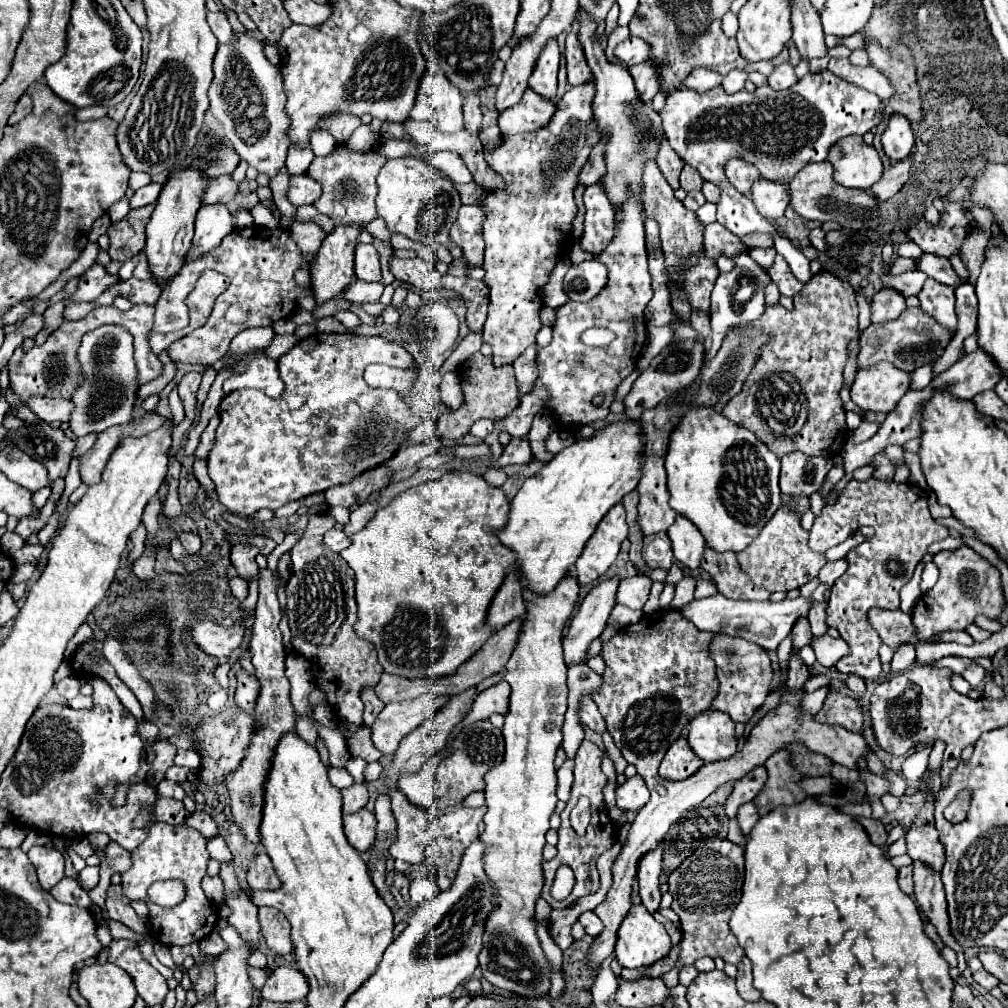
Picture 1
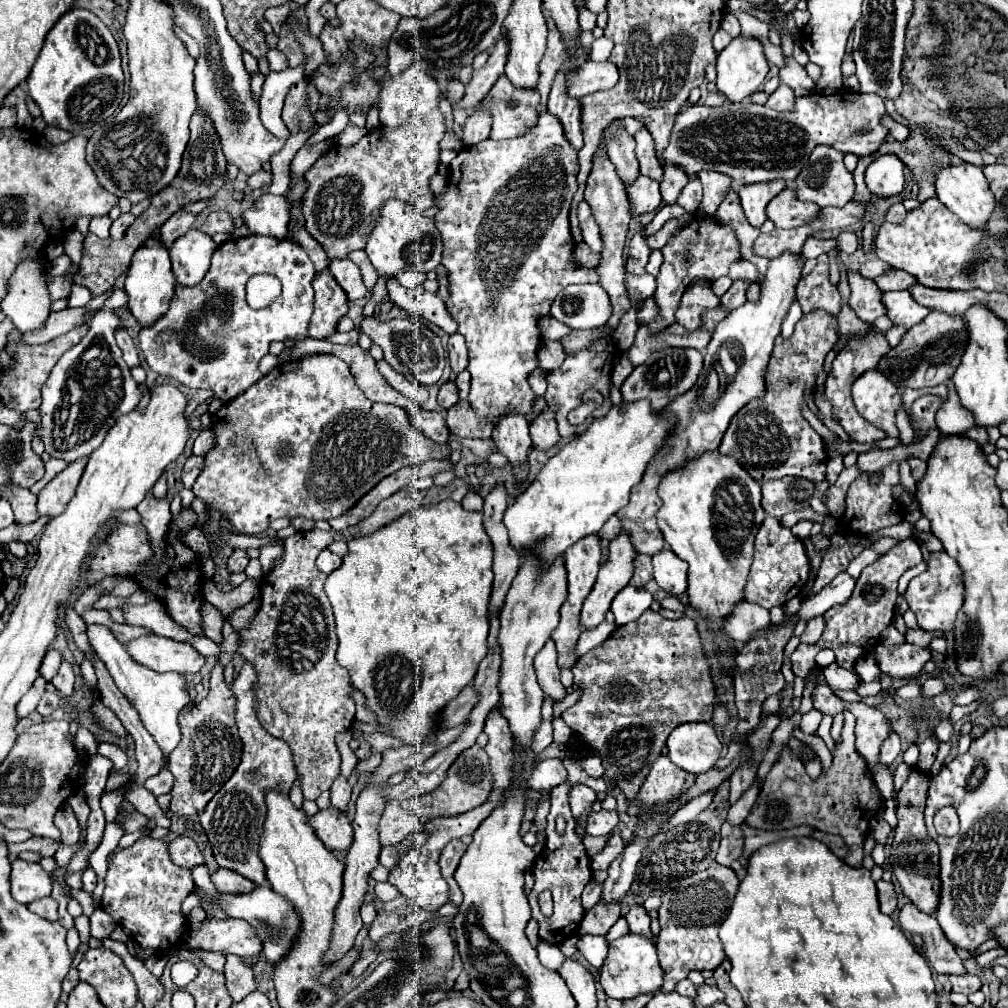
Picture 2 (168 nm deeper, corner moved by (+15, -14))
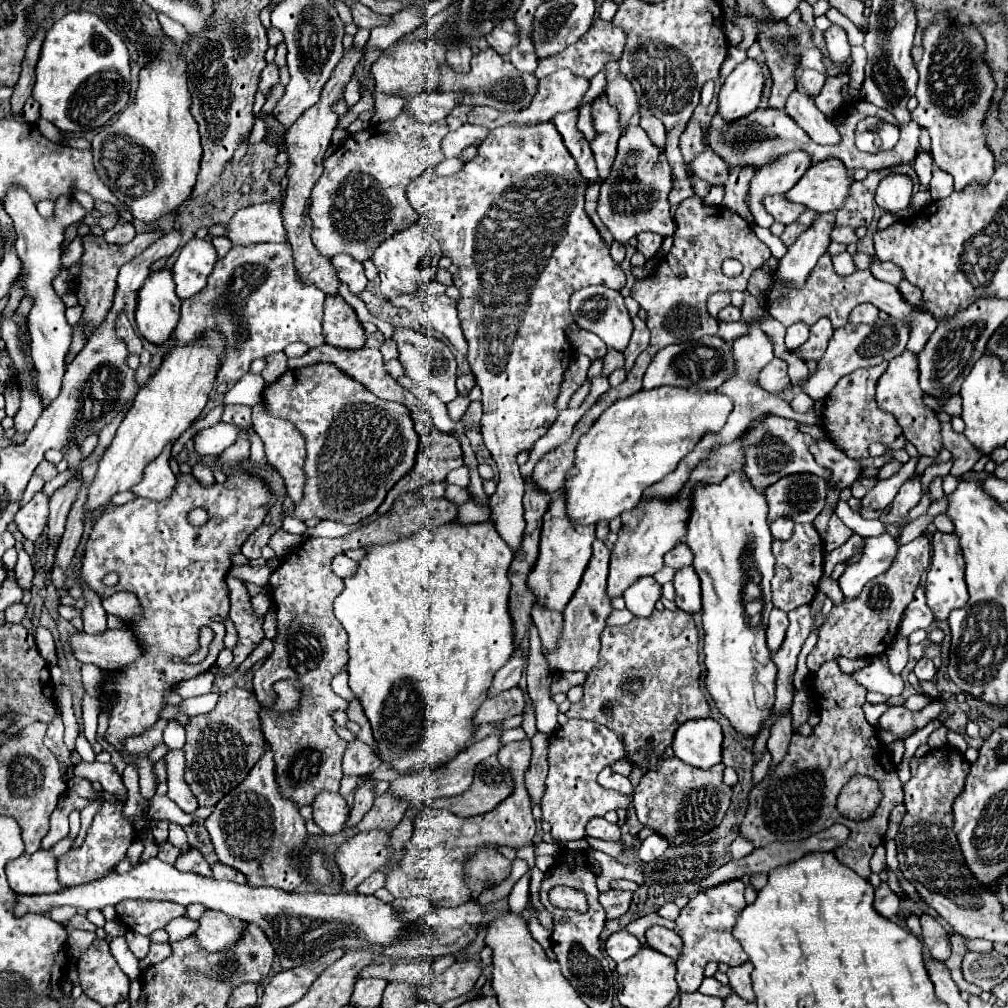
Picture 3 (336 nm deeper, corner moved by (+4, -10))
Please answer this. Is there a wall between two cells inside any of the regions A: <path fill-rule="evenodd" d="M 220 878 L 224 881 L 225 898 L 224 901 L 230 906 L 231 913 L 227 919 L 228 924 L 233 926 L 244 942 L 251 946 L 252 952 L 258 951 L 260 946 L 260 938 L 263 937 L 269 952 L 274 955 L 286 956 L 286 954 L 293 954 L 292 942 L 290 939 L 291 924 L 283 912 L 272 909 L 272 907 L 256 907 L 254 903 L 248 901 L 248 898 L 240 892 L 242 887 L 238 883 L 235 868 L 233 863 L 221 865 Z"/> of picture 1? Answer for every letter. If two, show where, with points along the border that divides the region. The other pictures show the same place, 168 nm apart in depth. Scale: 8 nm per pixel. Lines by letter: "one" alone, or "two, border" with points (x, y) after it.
A: two, border (259, 907), (256, 919), (261, 936)

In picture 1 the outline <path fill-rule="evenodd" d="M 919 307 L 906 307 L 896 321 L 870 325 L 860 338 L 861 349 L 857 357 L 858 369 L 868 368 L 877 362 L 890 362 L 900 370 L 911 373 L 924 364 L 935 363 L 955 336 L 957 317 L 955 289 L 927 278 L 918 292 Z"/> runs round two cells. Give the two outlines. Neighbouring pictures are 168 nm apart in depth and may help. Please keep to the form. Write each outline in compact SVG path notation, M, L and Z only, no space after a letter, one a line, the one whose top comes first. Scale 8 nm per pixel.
M929 277L925 280L917 296L920 300L919 308L936 317L939 324L955 333L955 330L957 330L957 317L953 286L941 284L941 282Z
M906 307L896 321L870 325L864 330L860 338L861 349L857 357L857 368L864 369L877 362L886 361L900 370L911 373L924 364L935 363L935 360L939 360L954 336L955 333L939 324L936 317L919 307Z

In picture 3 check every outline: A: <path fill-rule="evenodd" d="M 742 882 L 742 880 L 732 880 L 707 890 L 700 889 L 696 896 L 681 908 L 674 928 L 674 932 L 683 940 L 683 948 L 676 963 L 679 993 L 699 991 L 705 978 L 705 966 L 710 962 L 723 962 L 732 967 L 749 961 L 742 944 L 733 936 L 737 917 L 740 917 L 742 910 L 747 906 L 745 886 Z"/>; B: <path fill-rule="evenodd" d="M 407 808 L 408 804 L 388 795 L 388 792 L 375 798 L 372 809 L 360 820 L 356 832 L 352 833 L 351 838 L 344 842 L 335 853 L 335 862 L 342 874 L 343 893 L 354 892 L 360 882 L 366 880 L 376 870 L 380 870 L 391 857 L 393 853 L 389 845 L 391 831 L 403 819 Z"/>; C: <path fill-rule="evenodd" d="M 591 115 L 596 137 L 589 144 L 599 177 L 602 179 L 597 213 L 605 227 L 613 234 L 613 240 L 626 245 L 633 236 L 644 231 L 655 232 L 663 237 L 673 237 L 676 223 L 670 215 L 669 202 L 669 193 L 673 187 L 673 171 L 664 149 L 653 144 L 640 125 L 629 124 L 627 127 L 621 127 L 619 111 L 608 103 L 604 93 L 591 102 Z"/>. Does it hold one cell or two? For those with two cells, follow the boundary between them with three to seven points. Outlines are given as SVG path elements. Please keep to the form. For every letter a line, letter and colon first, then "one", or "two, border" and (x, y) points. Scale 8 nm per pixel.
A: one
B: two, border (356, 832), (377, 829), (390, 833)
C: two, border (623, 127), (616, 144), (615, 158), (609, 172), (602, 180)

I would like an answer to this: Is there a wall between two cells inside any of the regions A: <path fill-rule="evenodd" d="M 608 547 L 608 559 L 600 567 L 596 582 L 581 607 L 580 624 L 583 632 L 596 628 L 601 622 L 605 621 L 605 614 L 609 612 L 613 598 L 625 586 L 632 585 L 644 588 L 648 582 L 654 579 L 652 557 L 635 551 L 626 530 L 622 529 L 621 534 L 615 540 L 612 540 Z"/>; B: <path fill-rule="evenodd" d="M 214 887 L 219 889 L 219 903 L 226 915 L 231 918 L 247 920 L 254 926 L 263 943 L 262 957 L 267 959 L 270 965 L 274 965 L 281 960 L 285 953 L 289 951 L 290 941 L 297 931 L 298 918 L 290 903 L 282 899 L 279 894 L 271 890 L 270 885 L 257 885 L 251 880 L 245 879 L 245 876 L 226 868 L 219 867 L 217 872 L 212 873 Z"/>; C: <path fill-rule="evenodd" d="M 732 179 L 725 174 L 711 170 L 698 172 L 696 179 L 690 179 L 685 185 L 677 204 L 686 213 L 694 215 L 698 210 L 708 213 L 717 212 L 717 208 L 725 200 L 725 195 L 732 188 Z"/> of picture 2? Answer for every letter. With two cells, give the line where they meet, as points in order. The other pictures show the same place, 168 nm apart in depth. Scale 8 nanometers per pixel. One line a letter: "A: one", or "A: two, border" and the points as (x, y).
A: two, border (638, 553), (632, 560), (633, 571), (628, 580), (629, 584)
B: two, border (258, 885), (245, 893), (220, 893)
C: two, border (697, 177), (701, 185), (701, 198), (698, 209)

